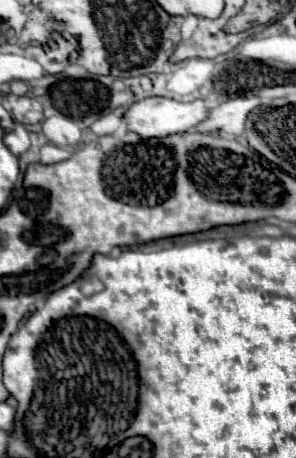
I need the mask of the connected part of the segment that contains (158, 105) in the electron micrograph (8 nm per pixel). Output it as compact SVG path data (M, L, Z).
M147 97L133 103L125 111L123 121L127 131L143 139L163 139L173 133L191 131L205 117L207 109L203 101L179 103L167 97Z

